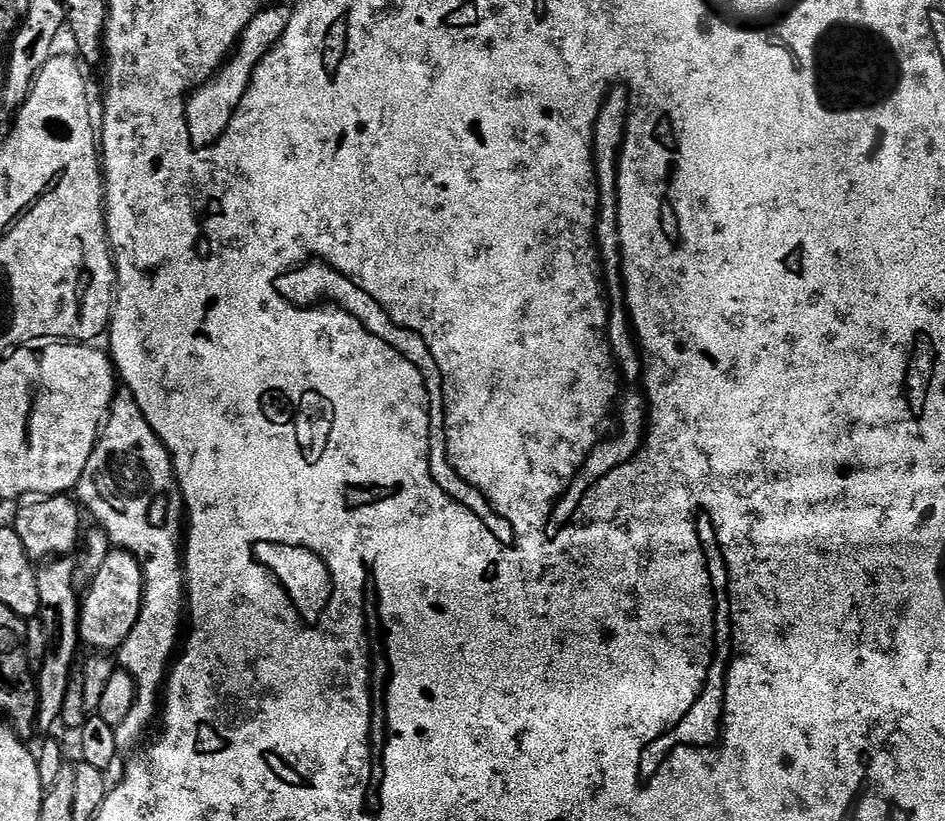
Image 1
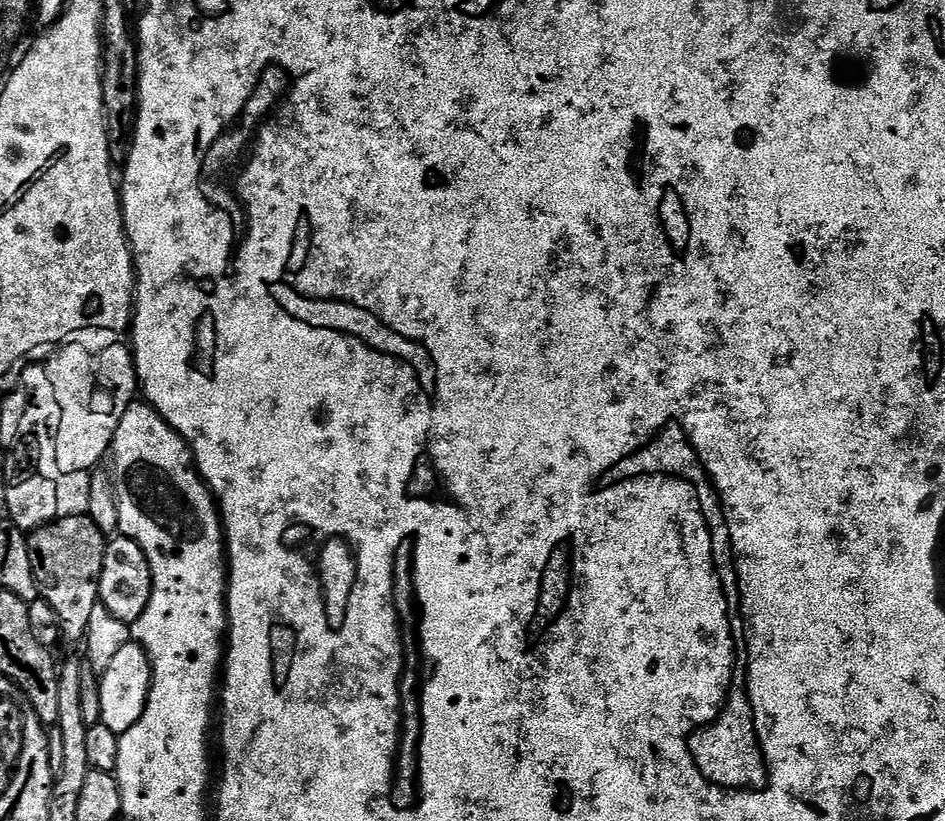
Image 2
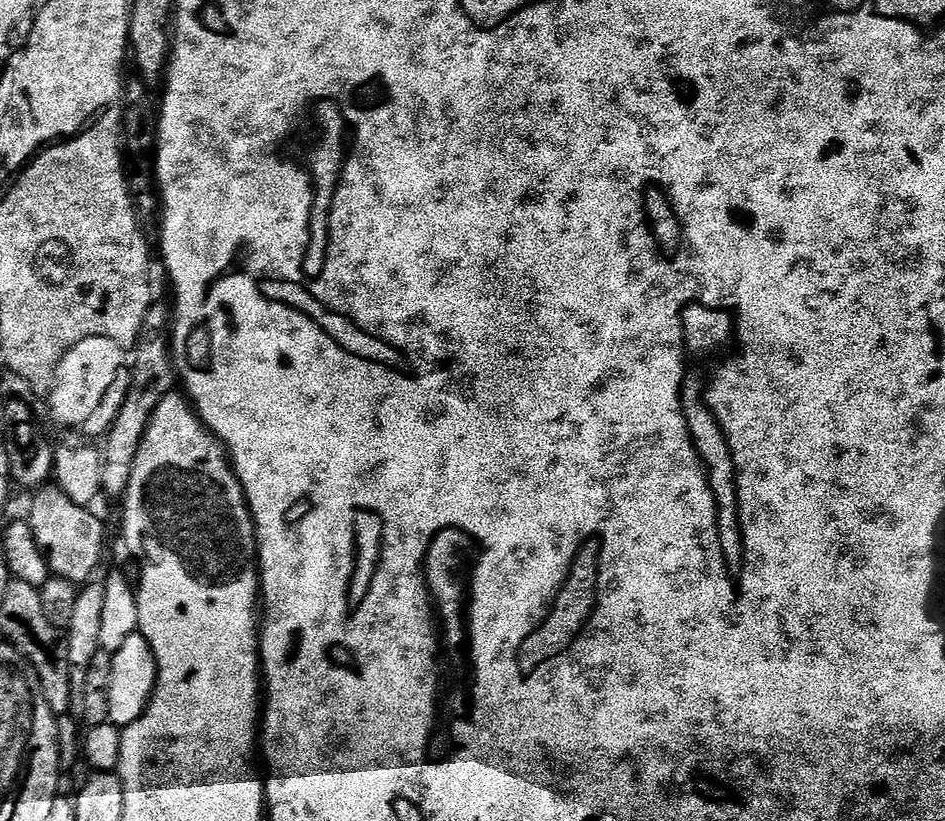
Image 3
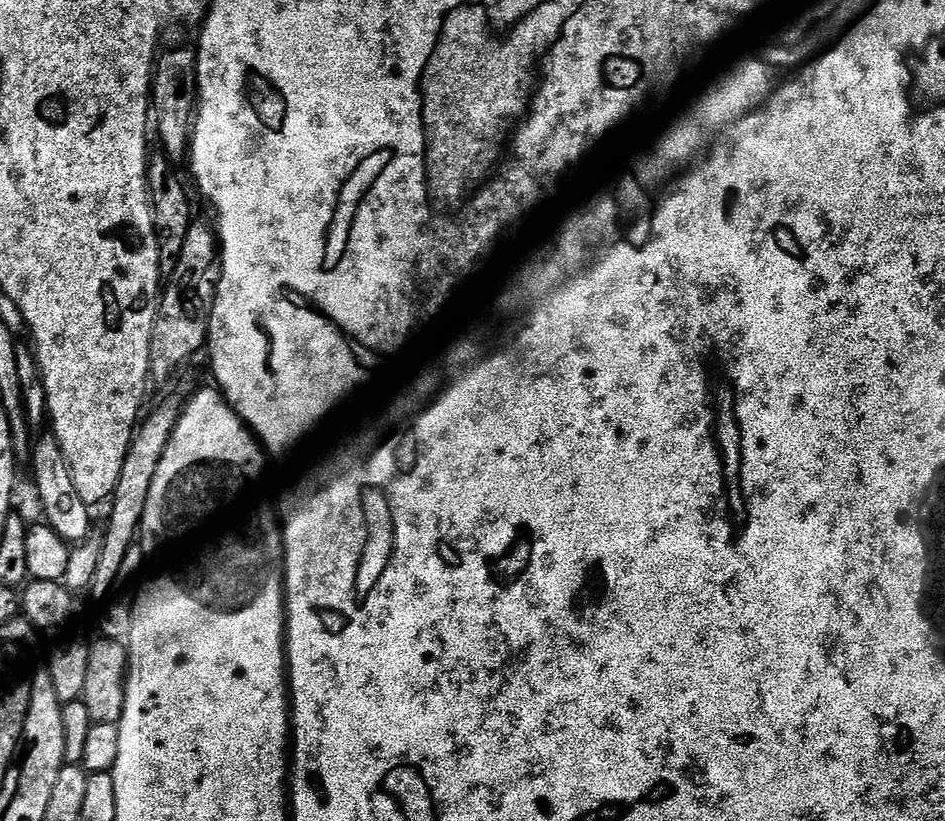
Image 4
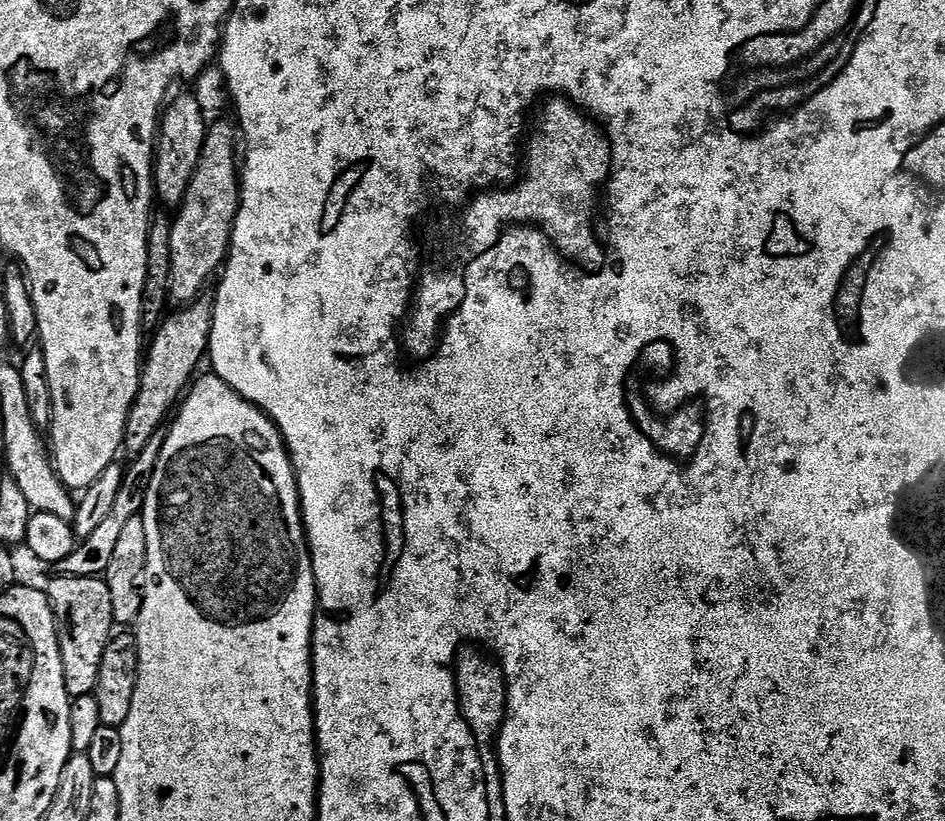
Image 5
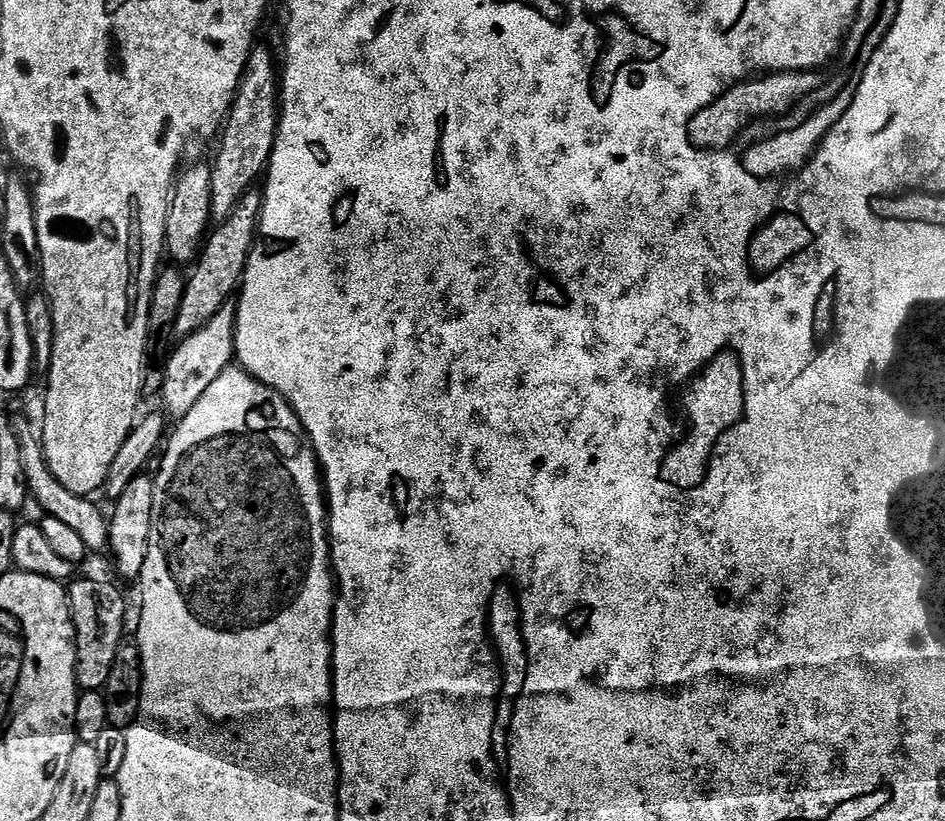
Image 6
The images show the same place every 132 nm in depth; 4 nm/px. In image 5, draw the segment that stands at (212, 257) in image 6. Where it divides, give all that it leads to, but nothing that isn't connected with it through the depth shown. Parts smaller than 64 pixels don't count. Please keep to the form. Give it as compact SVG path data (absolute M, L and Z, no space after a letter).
M201 298L194 304L176 310L173 316L171 313L155 329L153 336L156 337L149 348L147 345L146 363L140 373L140 389L136 401L132 403L124 431L124 448L130 450L130 453L141 452L150 438L154 438L154 434L165 427L166 421L173 415L174 409L193 383L197 375L196 367L205 363L212 333L212 306L211 299Z

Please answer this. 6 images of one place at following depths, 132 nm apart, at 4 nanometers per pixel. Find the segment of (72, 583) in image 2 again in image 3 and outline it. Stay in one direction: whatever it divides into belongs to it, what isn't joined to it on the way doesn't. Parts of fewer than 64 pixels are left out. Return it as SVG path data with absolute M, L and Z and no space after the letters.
M59 486L35 489L32 509L26 513L28 525L34 530L34 540L54 576L66 576L73 584L83 586L93 579L96 567L104 556L104 524L92 513L91 507L70 502Z

